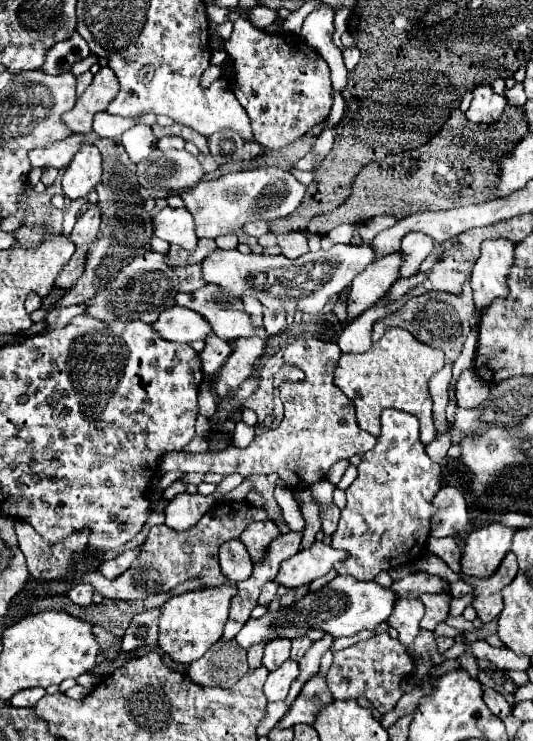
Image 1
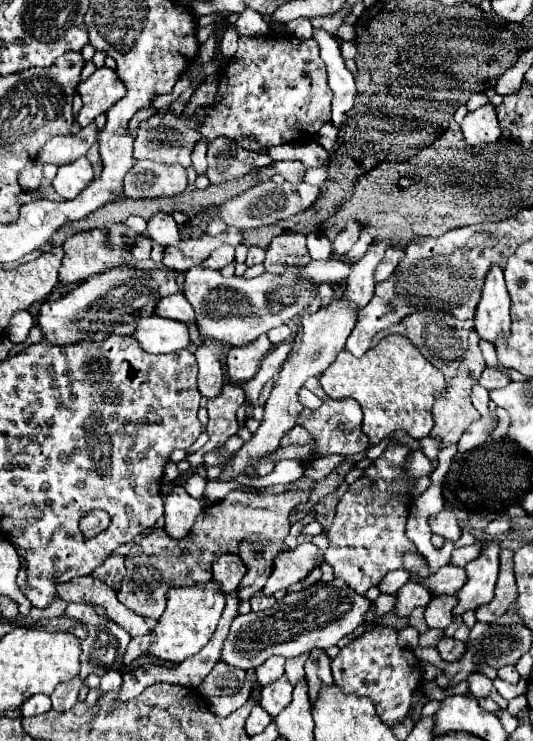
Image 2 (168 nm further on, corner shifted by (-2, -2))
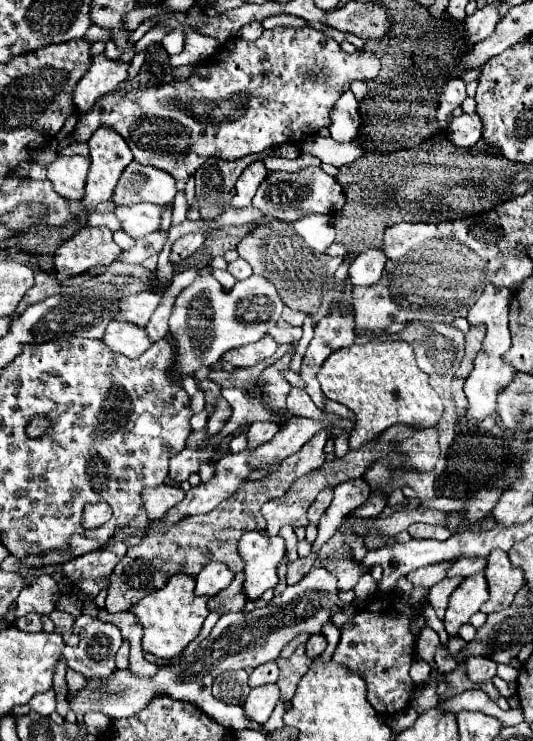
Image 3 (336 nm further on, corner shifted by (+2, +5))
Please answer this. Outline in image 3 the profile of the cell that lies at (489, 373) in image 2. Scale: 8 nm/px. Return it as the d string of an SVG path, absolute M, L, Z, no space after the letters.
M488 285L484 289L484 293L480 295L480 299L468 311L468 317L466 319L470 321L470 325L480 325L480 323L486 325L486 337L484 337L482 349L478 351L478 355L474 359L474 369L472 369L472 373L466 379L466 385L464 385L464 393L466 393L468 405L466 405L464 417L458 419L458 423L460 421L466 421L466 425L460 427L460 433L478 429L478 425L488 415L494 415L496 413L496 397L498 397L500 391L504 391L508 387L508 383L512 381L512 377L516 373L516 369L512 369L512 365L508 365L504 361L504 353L510 349L510 331L508 331L508 309L510 309L510 301L512 301L512 293L506 287L496 289L494 285Z

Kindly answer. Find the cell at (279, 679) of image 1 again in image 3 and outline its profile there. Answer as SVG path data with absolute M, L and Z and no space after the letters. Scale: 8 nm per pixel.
M264 685L264 687L252 689L244 701L246 717L260 723L260 725L266 723L274 711L278 699L280 699L280 691L276 685Z

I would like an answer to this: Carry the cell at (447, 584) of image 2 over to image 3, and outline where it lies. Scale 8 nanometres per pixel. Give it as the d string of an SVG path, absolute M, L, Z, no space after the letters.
M462 557L458 559L450 571L448 577L472 577L474 573L480 573L486 569L486 559L484 557Z

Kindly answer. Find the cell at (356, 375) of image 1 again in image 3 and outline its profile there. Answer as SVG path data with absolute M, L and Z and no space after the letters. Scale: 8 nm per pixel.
M368 341L366 345L354 343L346 349L338 349L336 353L332 353L332 357L328 357L328 361L324 361L318 373L318 381L328 399L346 405L356 415L356 425L350 433L350 449L358 449L362 443L376 439L384 429L388 429L394 423L412 425L416 429L434 427L444 411L442 399L428 385L428 375L418 369L414 351L404 341Z

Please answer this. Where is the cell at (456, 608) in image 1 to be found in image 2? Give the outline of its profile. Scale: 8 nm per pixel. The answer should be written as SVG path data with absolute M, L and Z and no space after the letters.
M488 542L480 548L480 556L464 566L468 580L460 592L456 592L458 604L454 608L454 616L464 614L466 610L476 610L492 600L498 578L498 552L500 544Z

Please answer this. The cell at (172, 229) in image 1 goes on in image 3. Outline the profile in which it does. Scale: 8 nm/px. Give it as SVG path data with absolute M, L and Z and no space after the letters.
M140 203L132 207L114 207L114 215L118 217L122 231L126 231L130 237L138 239L144 237L146 233L152 233L160 225L160 215L162 207L150 205L150 203Z

